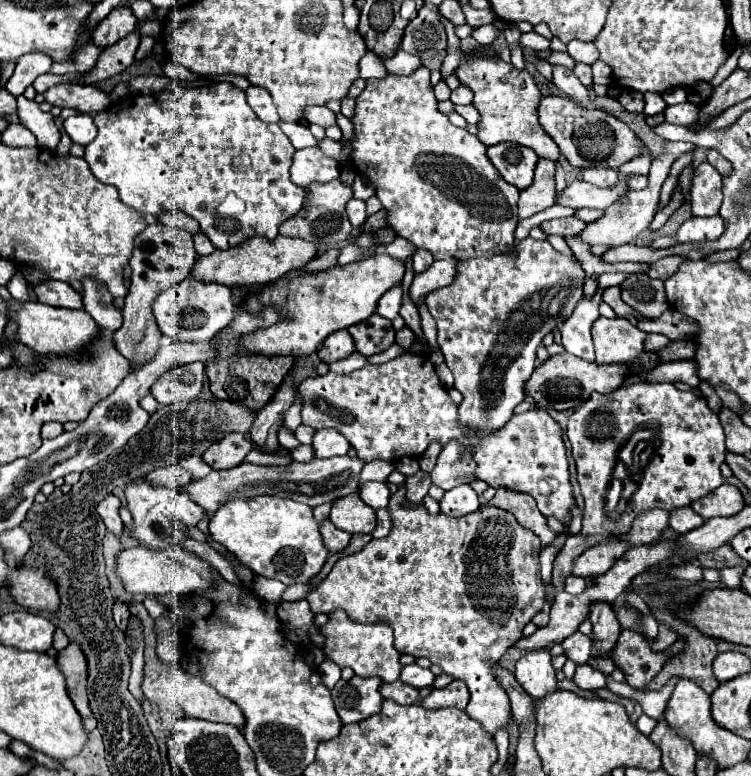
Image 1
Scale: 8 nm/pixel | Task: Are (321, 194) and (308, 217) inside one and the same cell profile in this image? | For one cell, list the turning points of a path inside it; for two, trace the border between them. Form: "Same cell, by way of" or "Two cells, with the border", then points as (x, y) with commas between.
Same cell, by way of (311, 206)

